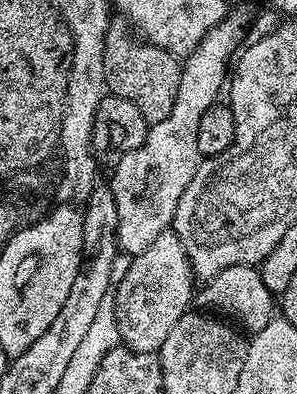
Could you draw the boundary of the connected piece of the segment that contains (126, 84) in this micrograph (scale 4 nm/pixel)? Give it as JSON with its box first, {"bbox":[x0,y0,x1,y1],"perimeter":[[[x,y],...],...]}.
{"bbox":[104,18,182,124],"perimeter":[[[111,18],[108,33],[104,37],[104,77],[109,94],[124,97],[124,101],[132,101],[140,113],[144,113],[147,124],[159,123],[172,113],[172,105],[176,105],[176,89],[180,89],[180,73],[182,63],[179,56],[168,53],[156,45],[132,33],[132,27],[125,18]]]}

